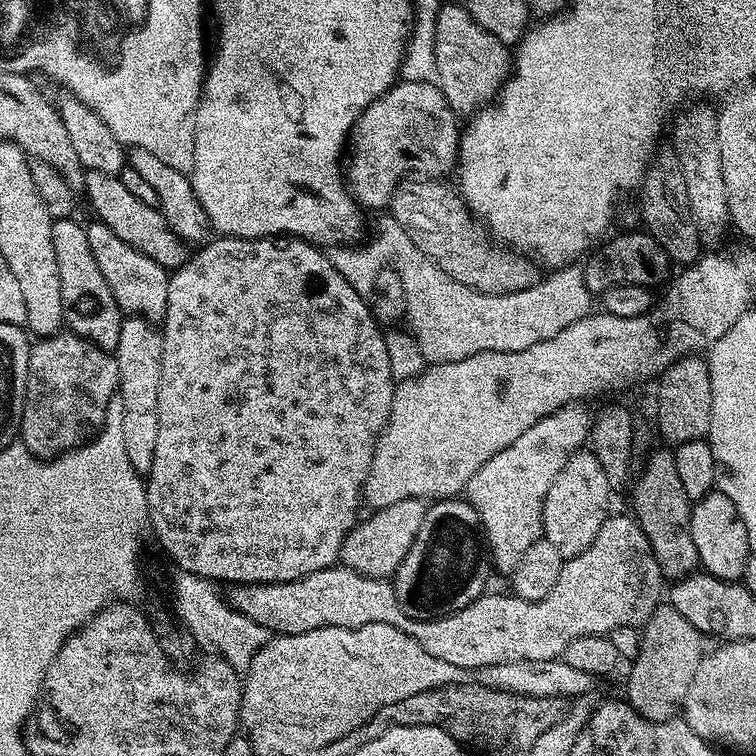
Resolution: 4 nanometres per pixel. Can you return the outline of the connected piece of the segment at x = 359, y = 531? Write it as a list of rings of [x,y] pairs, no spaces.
[[[403,500],[394,502],[385,508],[377,508],[350,529],[347,538],[342,542],[339,563],[351,572],[369,576],[375,580],[388,580],[395,577],[398,566],[406,554],[410,554],[410,546],[414,546],[414,538],[418,538],[418,530],[424,521],[426,504],[423,500]]]

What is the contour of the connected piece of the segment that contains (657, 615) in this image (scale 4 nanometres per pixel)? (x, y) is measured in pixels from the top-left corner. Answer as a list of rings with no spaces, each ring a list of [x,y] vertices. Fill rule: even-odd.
[[[667,602],[654,609],[642,631],[644,637],[628,676],[626,699],[639,716],[648,720],[670,720],[683,709],[690,682],[694,682],[694,674],[706,655],[706,648],[700,645],[702,633]]]

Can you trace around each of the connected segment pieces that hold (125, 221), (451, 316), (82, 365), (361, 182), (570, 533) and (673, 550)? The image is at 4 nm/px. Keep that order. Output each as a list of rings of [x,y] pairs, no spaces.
[[[85,171],[82,191],[88,195],[88,204],[96,215],[93,217],[99,223],[110,226],[110,230],[114,230],[114,234],[118,234],[126,246],[134,246],[134,250],[146,254],[146,258],[154,258],[158,266],[169,270],[180,268],[188,260],[189,245],[173,232],[166,222],[164,212],[159,207],[151,208],[146,206],[146,202],[134,198],[134,194],[122,186],[119,176]]]
[[[386,216],[379,222],[376,236],[362,248],[356,249],[352,247],[352,244],[333,247],[328,254],[329,260],[342,274],[342,278],[349,282],[350,286],[353,286],[355,292],[365,298],[371,295],[374,278],[378,272],[389,266],[395,269],[402,281],[402,288],[406,295],[406,324],[410,326],[418,350],[426,360],[425,363],[429,365],[447,364],[450,361],[465,360],[482,352],[520,352],[522,349],[528,349],[545,340],[540,336],[540,328],[536,328],[536,324],[532,324],[532,336],[536,336],[536,341],[528,340],[528,324],[524,324],[524,320],[528,320],[528,312],[536,312],[536,320],[540,320],[540,312],[544,312],[544,300],[540,300],[540,291],[536,288],[533,291],[500,296],[475,292],[464,283],[458,283],[438,271],[432,260],[422,254],[418,250],[418,246],[415,246],[414,242],[407,237],[406,230],[403,230],[402,226],[398,225],[398,222],[390,216]]]
[[[67,330],[37,339],[28,349],[28,369],[19,435],[24,448],[40,460],[55,460],[65,452],[83,448],[103,430],[108,403],[114,398],[114,393],[119,387],[118,362],[109,349],[99,348],[86,338]]]
[[[401,79],[378,97],[354,122],[350,139],[346,144],[346,187],[353,200],[363,209],[387,209],[392,202],[396,187],[406,174],[420,178],[444,178],[457,167],[460,154],[461,129],[456,129],[458,117],[449,108],[446,98],[433,81],[410,82]]]
[[[577,450],[562,466],[544,499],[543,539],[549,540],[565,558],[582,554],[594,542],[598,530],[610,515],[610,489],[598,458],[590,450]]]
[[[660,446],[657,452],[649,454],[648,461],[644,464],[644,473],[638,478],[635,477],[631,492],[631,511],[650,542],[661,577],[665,581],[675,582],[692,575],[700,563],[694,538],[690,534],[693,501],[688,499],[686,490],[682,490],[682,481],[678,479],[678,466],[674,466],[674,455],[667,447]]]

